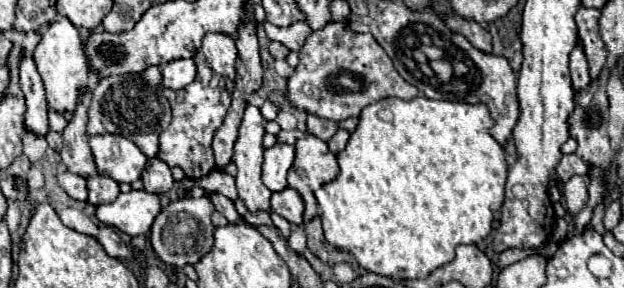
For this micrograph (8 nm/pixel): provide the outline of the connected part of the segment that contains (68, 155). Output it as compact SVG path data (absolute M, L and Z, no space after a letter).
M85 86L81 96L79 96L79 104L77 110L73 112L73 118L69 120L67 128L63 130L63 150L61 150L61 162L63 166L73 172L79 174L83 178L97 174L95 162L93 162L93 152L89 150L89 136L87 136L87 104L83 102L83 96L87 92L91 92L91 86Z

